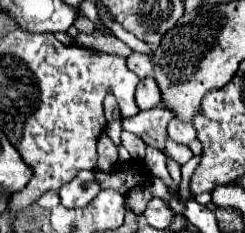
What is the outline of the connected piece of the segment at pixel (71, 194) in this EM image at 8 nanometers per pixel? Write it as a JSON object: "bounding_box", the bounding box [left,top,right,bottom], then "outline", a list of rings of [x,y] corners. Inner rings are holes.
{"bounding_box":[58,169,100,209],"outline":[[[88,169],[88,171],[80,171],[72,179],[72,183],[60,187],[58,195],[64,207],[76,209],[76,207],[86,207],[96,197],[98,189],[100,185],[96,183],[96,169]]]}

